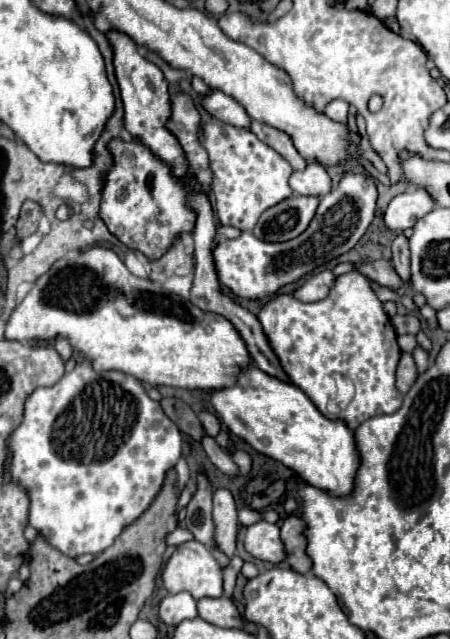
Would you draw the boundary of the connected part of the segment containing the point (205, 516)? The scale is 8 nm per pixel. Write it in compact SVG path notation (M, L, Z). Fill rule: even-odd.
M201 471L197 475L197 491L187 505L185 525L199 543L203 543L205 547L211 549L217 563L221 567L227 567L231 559L223 551L219 551L215 545L215 525L211 519L211 497L213 497L213 485L211 485L207 473Z

